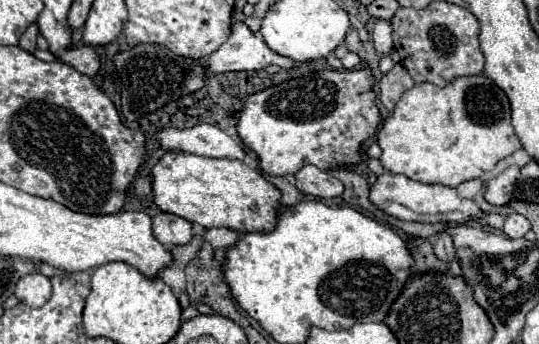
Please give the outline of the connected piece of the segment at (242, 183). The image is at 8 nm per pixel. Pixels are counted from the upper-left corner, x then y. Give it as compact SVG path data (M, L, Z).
M170 151L164 153L162 159L152 167L152 193L154 203L158 209L166 213L174 213L178 217L184 217L192 223L200 223L202 227L228 227L238 233L246 231L272 231L276 225L276 215L280 207L280 191L268 183L256 169L244 165L236 159L212 159L212 157L200 157L190 155L182 151Z

